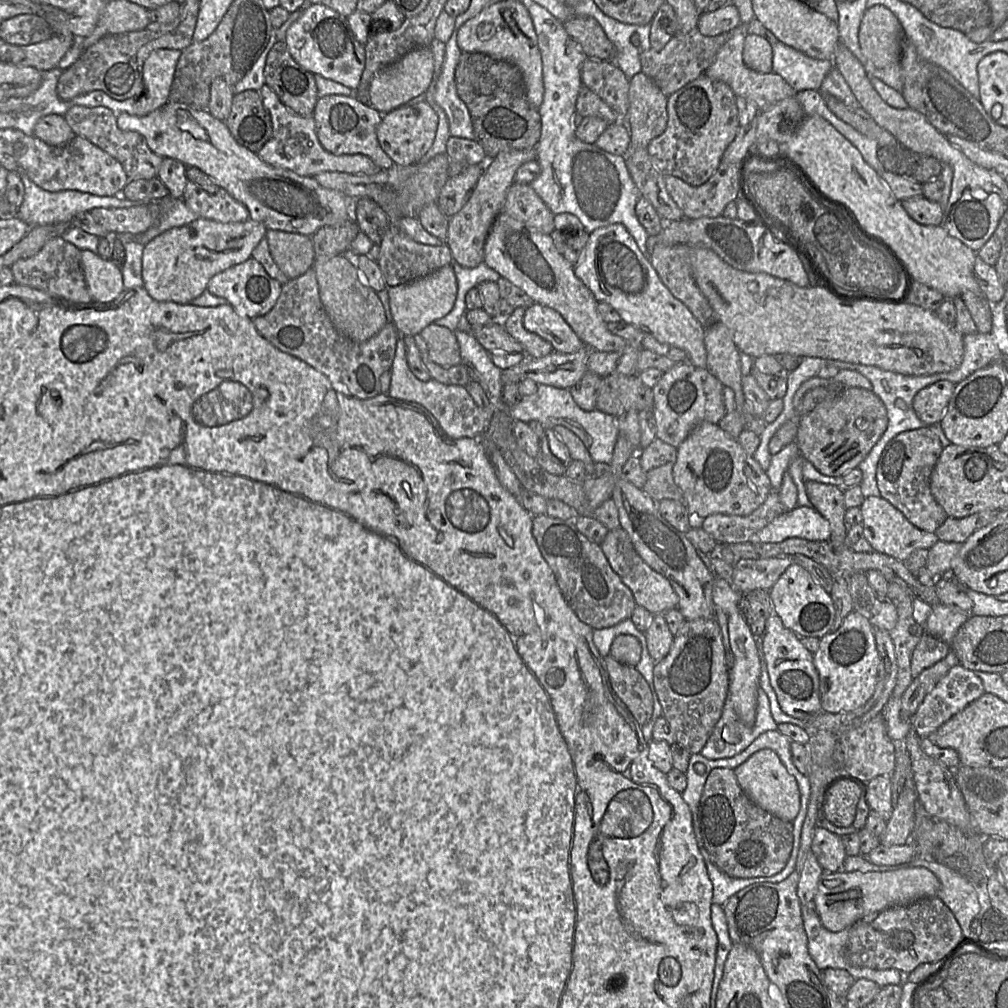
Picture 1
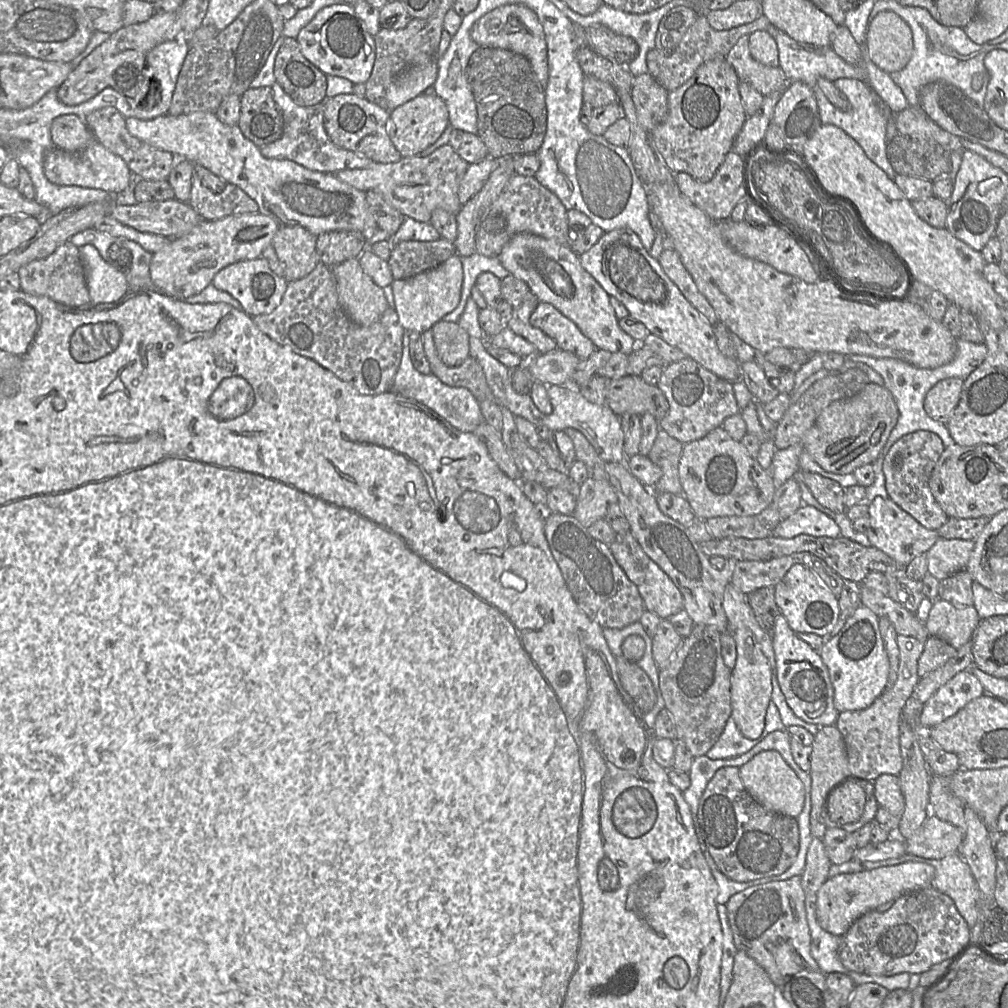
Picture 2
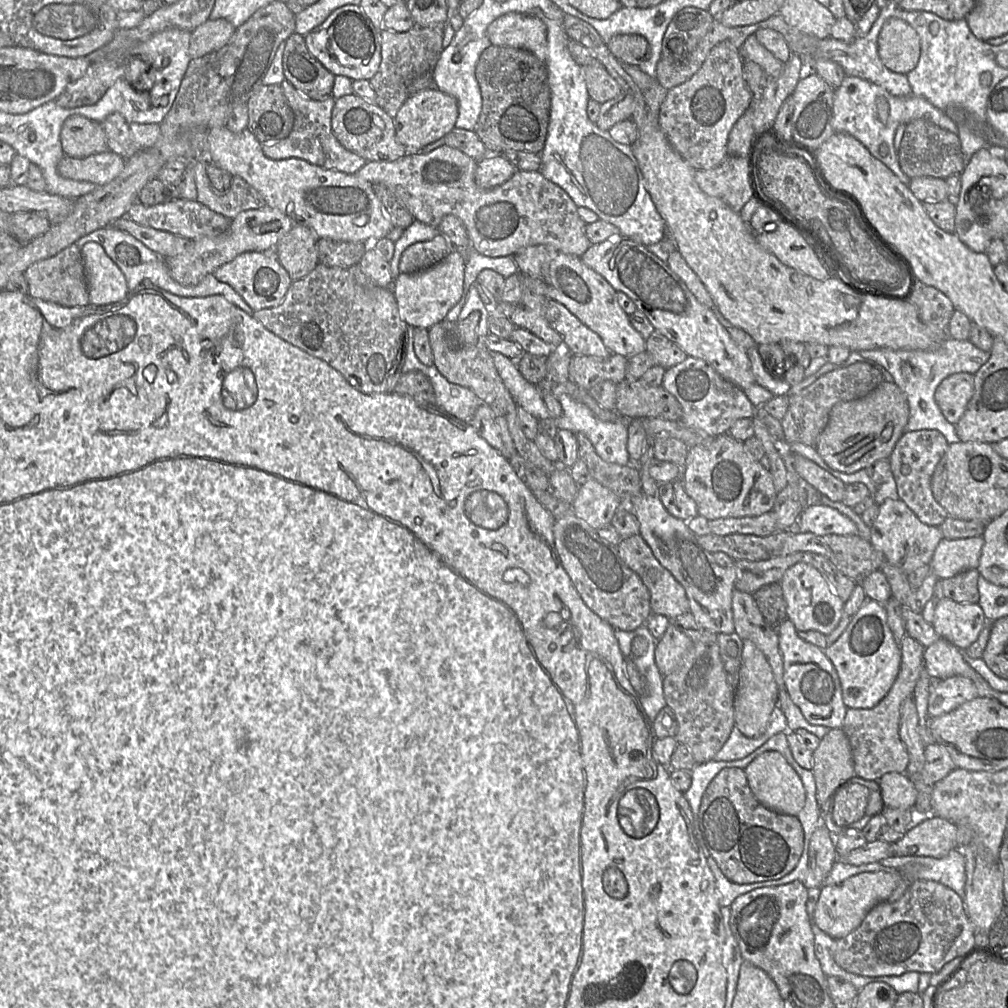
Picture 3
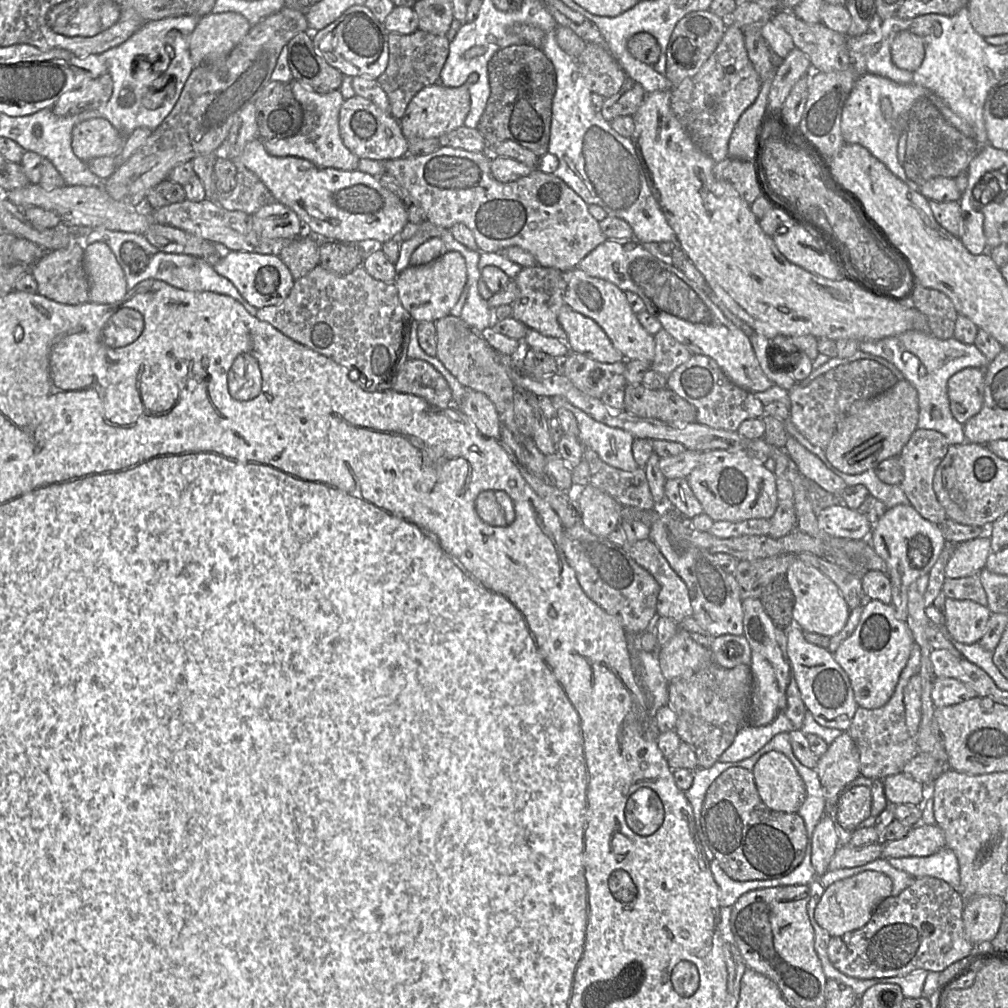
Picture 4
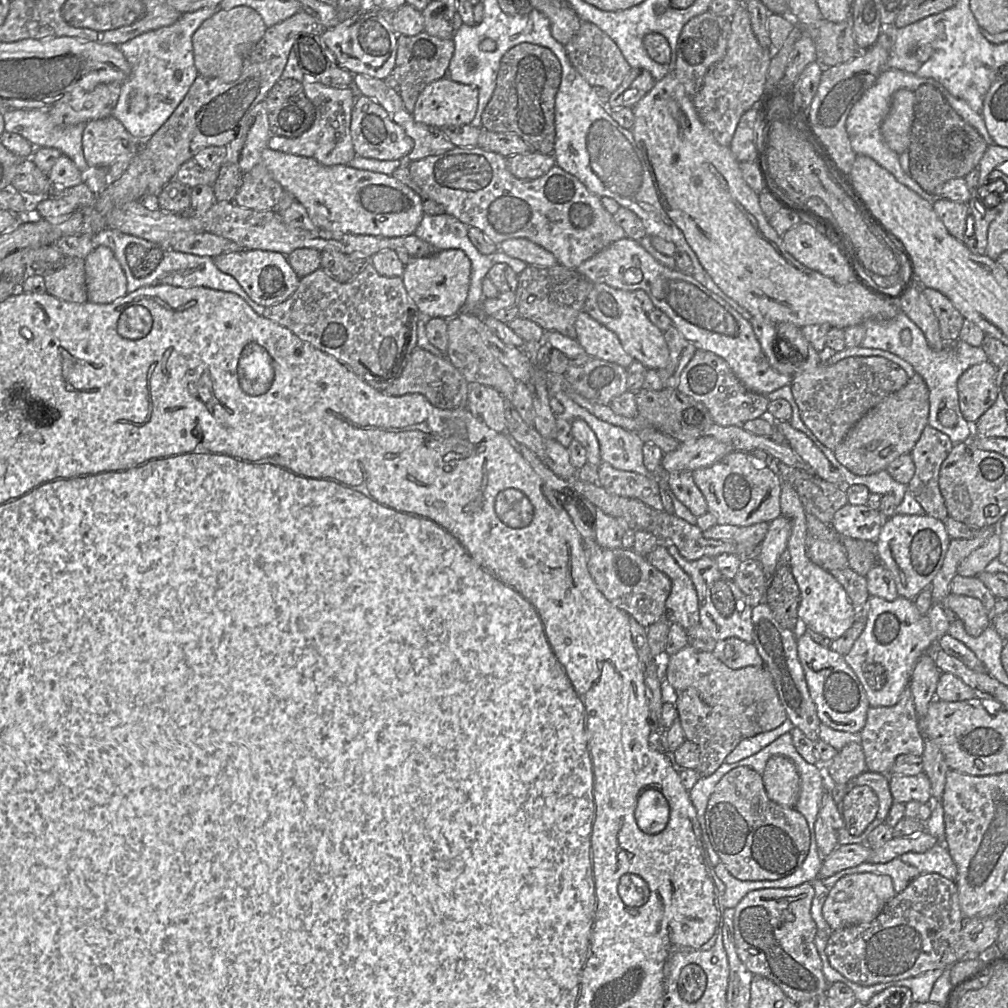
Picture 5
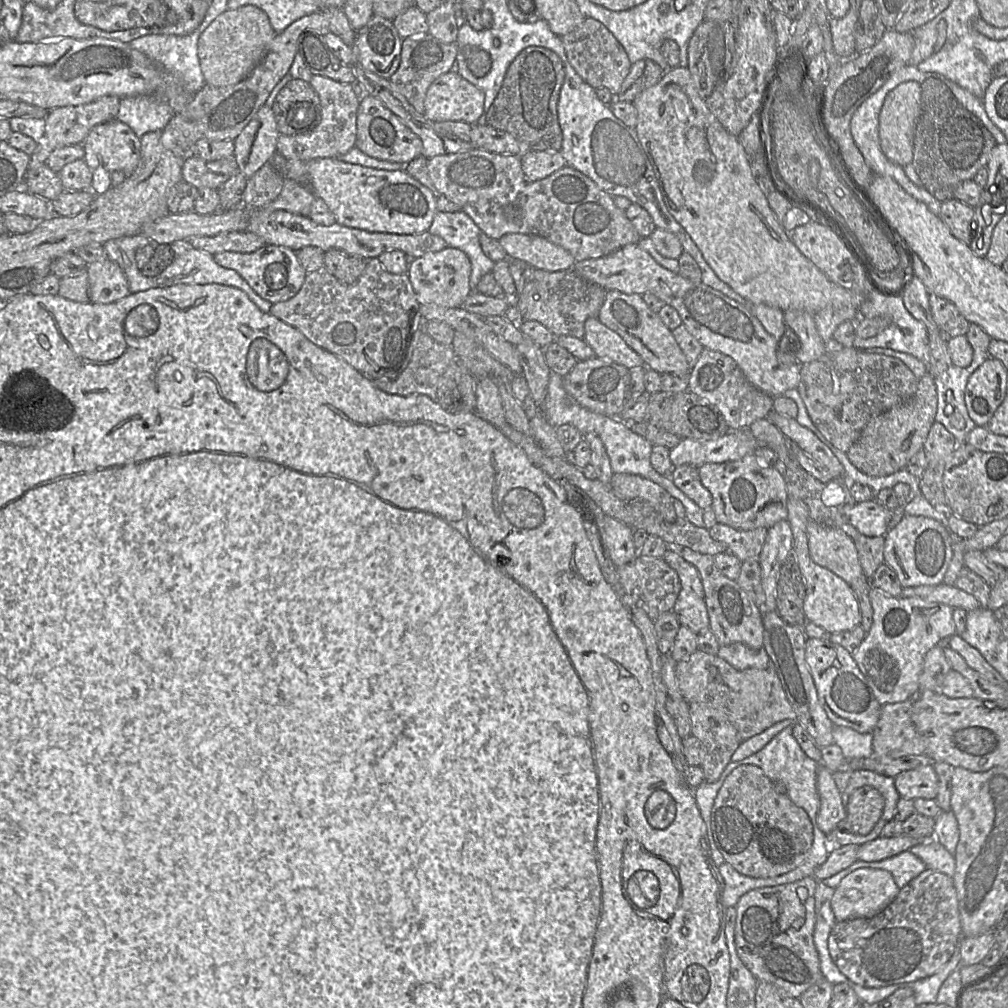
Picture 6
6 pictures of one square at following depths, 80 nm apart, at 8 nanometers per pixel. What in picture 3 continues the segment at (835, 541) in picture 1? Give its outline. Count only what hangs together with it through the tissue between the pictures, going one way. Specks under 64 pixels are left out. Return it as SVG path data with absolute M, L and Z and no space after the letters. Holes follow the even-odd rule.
M793 454L792 464L797 474L823 496L833 502L843 500L846 485L841 480L799 454Z

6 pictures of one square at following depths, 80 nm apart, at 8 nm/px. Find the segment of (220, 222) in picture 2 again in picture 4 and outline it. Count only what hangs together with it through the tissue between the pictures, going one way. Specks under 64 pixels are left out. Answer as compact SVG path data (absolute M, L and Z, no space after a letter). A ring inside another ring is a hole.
M276 201L252 214L251 219L256 233L267 239L293 239L309 233L293 210Z

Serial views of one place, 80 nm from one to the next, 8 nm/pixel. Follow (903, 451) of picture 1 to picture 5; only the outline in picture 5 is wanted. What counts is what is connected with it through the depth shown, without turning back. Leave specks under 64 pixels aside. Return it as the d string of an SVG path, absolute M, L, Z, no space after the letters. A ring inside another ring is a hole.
M926 426L910 452L915 472L907 484L908 490L926 515L941 521L948 517L948 512L939 488L939 472L953 447L946 434Z

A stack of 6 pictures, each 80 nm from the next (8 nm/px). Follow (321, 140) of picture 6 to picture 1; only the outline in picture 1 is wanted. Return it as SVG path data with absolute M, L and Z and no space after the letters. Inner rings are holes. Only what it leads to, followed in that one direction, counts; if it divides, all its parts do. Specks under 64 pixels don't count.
M266 83L261 87L259 92L265 107L271 114L273 124L271 138L257 153L267 164L291 170L301 176L315 176L320 172L346 172L350 174L373 175L381 170L366 155L335 155L325 150L317 137L313 115L302 116L289 109Z

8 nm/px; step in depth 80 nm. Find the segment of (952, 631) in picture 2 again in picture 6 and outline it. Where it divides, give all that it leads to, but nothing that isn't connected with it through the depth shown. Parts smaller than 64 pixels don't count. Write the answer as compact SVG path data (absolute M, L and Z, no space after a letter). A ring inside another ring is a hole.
M943 582L937 585L921 585L902 588L903 597L920 597L930 602L938 602L961 608L969 612L979 607L978 600L971 594Z

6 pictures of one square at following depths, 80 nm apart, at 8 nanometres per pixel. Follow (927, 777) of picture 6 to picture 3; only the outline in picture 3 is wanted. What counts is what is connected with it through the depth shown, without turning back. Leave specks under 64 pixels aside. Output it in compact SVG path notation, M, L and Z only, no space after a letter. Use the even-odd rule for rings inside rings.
M886 773L878 780L878 784L885 807L913 809L917 790L905 773Z

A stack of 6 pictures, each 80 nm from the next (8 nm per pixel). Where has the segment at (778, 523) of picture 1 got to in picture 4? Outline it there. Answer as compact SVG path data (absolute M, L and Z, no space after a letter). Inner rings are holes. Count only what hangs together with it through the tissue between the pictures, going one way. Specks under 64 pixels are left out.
M844 504L830 506L816 516L820 528L834 537L864 540L869 537L873 529L866 515Z

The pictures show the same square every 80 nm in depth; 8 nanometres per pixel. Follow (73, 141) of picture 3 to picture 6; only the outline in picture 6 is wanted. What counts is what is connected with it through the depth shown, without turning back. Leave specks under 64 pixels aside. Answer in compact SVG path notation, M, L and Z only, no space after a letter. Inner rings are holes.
M114 119L94 126L84 142L84 158L95 173L132 173L140 160L141 138L126 124Z

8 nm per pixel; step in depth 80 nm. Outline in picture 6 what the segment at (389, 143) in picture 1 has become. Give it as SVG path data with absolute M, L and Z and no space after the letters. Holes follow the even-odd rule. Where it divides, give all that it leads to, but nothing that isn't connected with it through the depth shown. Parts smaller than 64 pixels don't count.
M455 71L432 82L424 102L423 115L432 121L477 123L483 114L485 94Z

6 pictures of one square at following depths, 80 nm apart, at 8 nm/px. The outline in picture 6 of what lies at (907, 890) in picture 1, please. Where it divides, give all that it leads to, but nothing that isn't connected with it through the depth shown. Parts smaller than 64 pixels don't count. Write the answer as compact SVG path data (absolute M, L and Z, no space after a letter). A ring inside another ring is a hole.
M861 868L845 876L835 888L831 907L836 921L855 918L871 918L885 909L897 896L900 889L890 872L882 869Z

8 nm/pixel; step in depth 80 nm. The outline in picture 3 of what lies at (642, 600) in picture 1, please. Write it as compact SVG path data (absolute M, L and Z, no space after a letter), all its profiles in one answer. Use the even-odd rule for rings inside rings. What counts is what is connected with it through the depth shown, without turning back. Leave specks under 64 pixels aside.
M640 534L623 538L617 546L622 560L632 571L639 575L648 588L652 614L663 615L668 619L675 619L682 614L690 612L689 600L686 596L685 589L674 576L661 565Z

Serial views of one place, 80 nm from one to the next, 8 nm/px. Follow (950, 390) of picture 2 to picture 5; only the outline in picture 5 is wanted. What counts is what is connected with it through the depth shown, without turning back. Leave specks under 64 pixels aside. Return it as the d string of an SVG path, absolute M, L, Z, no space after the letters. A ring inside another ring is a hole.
M984 362L968 368L958 379L959 408L963 418L972 424L995 403L997 386L995 378L998 368Z

